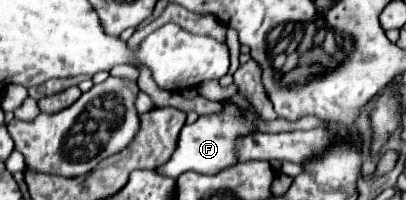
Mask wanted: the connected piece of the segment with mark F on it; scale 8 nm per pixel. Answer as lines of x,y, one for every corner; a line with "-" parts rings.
221,101
223,111
219,113
211,113
211,115
201,115
193,125
185,125
181,129
179,135
179,143
177,149
173,153
173,157
159,167
159,173
177,179
181,173
185,171
197,171
197,173
205,173
205,175
215,175
231,165
237,163
237,145
243,137
249,137
253,133
257,133
257,121
261,119
257,113
253,113
251,109
241,109
235,103
229,101

